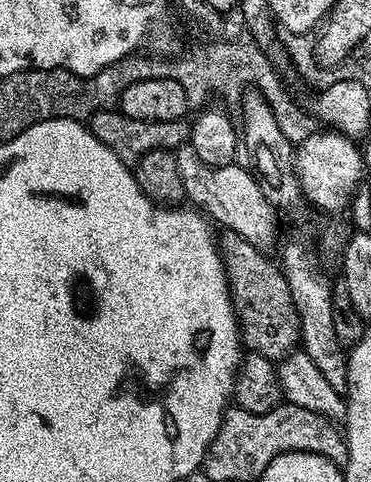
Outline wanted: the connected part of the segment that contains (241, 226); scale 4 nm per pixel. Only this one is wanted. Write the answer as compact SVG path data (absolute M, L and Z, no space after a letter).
M188 145L176 148L179 177L182 178L184 198L194 208L200 209L214 224L222 223L222 228L242 235L256 247L268 248L268 243L277 235L278 208L269 202L268 197L261 192L256 174L248 166L241 167L232 163L226 167L212 167L195 154L195 149Z

